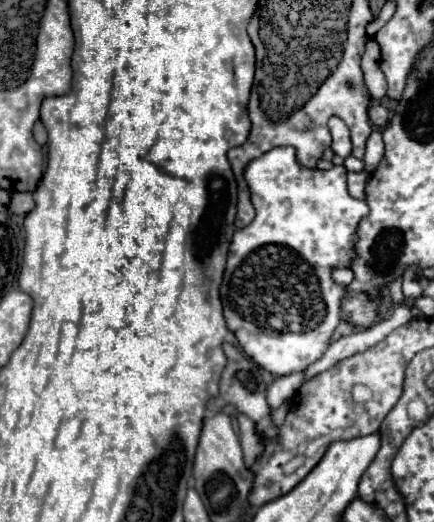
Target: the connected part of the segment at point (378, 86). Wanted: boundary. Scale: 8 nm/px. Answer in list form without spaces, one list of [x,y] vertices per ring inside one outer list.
[[[370,37],[366,43],[366,51],[362,55],[362,73],[364,73],[366,87],[374,99],[382,99],[386,95],[386,77],[378,65],[378,59],[380,59],[380,47]]]

